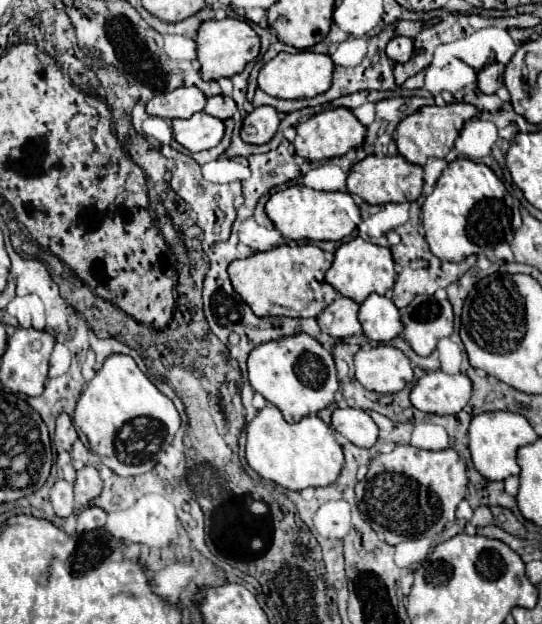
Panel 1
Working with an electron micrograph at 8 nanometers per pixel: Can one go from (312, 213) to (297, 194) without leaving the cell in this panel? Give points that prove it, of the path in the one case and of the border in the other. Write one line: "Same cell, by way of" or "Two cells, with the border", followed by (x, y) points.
Same cell, by way of (303, 216)

